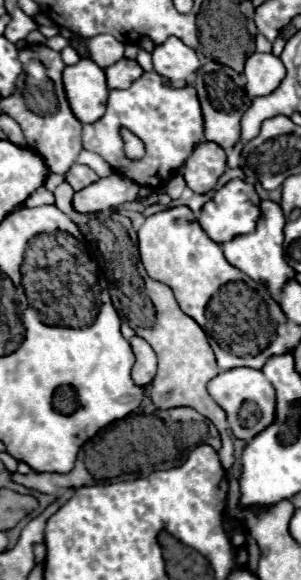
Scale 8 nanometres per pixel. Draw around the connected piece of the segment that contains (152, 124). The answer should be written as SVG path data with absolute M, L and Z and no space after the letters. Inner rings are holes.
M144 72L130 88L126 90L110 90L108 96L108 108L106 114L92 124L84 124L82 128L82 138L84 138L84 148L90 152L100 154L118 174L130 178L132 182L140 184L140 186L148 186L148 188L160 188L164 186L178 168L182 168L182 164L186 162L186 158L192 154L194 146L198 142L204 142L204 118L202 118L202 110L200 110L200 102L196 96L196 90L190 84L184 86L168 86L164 82L164 78L160 74L152 72ZM126 128L132 134L136 134L146 148L146 154L140 160L130 160L124 152L124 140L120 136L120 130Z

